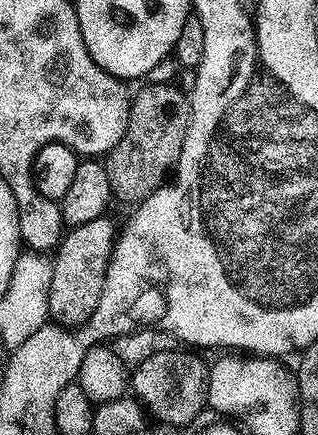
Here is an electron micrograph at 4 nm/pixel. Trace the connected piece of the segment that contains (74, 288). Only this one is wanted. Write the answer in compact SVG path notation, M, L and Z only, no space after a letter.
M104 217L85 221L85 225L70 228L59 240L59 246L55 248L51 259L53 281L49 281L47 302L47 314L52 324L60 323L63 327L90 324L94 311L98 309L98 302L101 301L111 249L117 238L117 227L109 220L110 218Z

